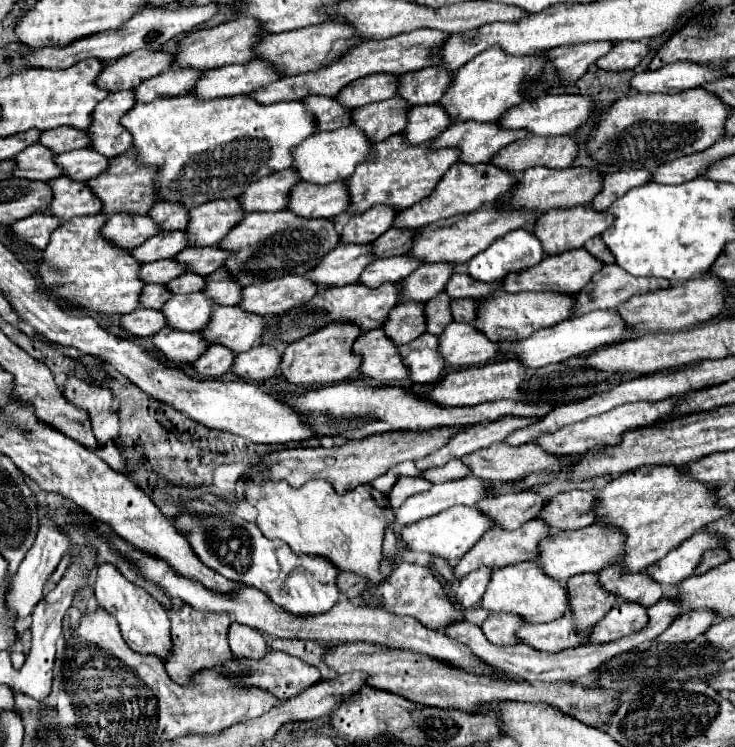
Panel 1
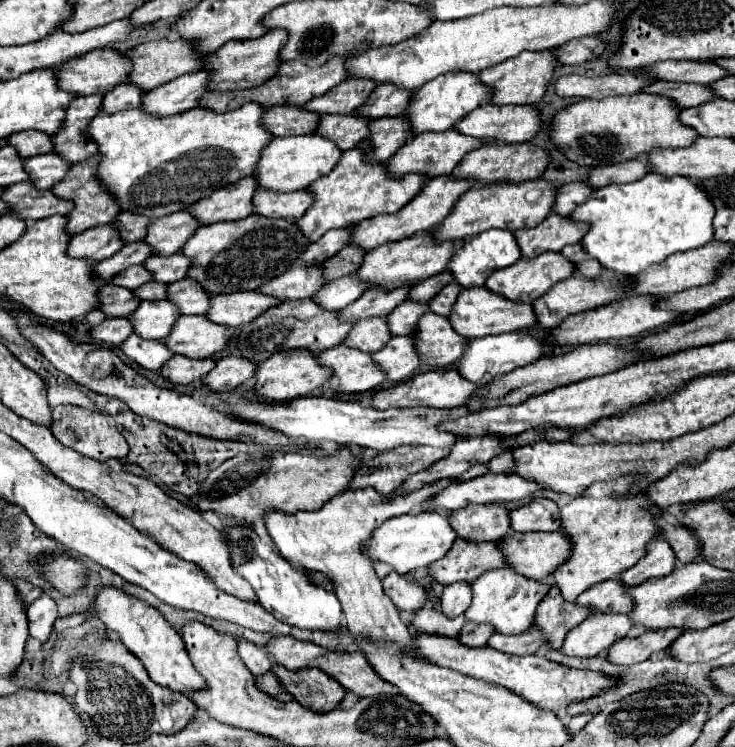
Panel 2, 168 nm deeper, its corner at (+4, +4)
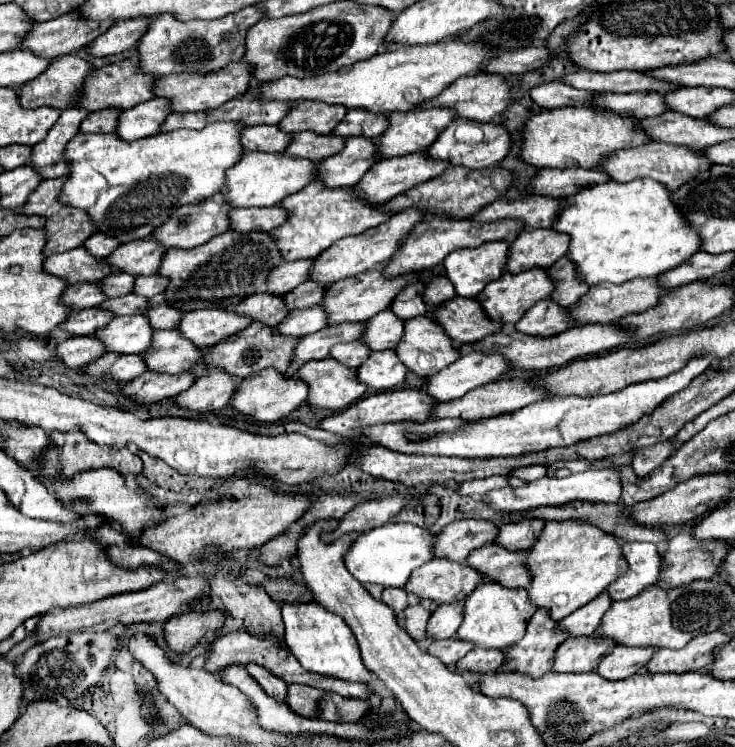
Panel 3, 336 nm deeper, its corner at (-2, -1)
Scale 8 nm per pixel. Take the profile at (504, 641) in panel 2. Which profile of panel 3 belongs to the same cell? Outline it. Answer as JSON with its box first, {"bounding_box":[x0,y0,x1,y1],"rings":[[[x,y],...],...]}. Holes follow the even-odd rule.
{"bounding_box":[455,648,503,674],"rings":[[[473,648],[455,664],[455,672],[459,672],[459,674],[463,674],[463,672],[479,672],[479,674],[493,672],[493,670],[497,670],[497,666],[501,666],[501,662],[503,662],[501,650]]]}

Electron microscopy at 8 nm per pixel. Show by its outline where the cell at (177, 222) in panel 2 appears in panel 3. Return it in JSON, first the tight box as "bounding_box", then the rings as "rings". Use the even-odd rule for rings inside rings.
{"bounding_box":[105,236,165,276],"rings":[[[149,236],[145,240],[119,246],[113,254],[105,258],[105,262],[109,262],[109,266],[115,272],[125,272],[133,276],[151,276],[157,272],[157,266],[163,254],[165,254],[165,248],[159,246],[159,242],[155,242]]]}

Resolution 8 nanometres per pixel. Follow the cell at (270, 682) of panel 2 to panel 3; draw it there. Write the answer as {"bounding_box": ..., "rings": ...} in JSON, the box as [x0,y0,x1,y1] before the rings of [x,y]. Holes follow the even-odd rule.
{"bounding_box":[287,686,325,718],"rings":[[[289,686],[289,696],[287,696],[287,704],[289,708],[303,716],[303,718],[319,718],[319,700],[325,696],[323,690],[317,688],[309,688],[309,686]]]}

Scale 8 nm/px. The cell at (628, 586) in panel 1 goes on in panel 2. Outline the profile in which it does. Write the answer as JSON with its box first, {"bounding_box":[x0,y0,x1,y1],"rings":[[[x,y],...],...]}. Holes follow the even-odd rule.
{"bounding_box":[577,581,631,613],"rings":[[[603,581],[577,597],[579,605],[587,605],[599,611],[613,611],[613,613],[631,613],[631,597],[627,597],[627,587],[617,581]]]}

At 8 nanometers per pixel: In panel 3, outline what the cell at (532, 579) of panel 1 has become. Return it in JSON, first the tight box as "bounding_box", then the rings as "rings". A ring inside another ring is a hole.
{"bounding_box":[457,582,537,650],"rings":[[[483,582],[481,586],[477,586],[477,590],[473,590],[473,594],[469,594],[463,604],[463,622],[457,630],[457,638],[473,642],[479,648],[503,650],[505,646],[511,646],[525,636],[527,622],[535,610],[537,606],[529,602],[523,588],[509,590],[505,586],[499,586],[497,582]]]}

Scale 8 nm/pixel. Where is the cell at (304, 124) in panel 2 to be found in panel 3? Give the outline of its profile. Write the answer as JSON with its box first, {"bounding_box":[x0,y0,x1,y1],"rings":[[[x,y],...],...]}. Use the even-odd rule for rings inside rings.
{"bounding_box":[241,126,291,152],"rings":[[[249,126],[241,134],[241,146],[247,152],[261,150],[261,152],[283,152],[291,142],[291,134],[281,132],[277,126]]]}

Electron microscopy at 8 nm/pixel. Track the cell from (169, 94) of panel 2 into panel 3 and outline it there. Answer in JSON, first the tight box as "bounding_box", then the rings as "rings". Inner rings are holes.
{"bounding_box":[115,98,171,142],"rings":[[[153,98],[153,100],[141,102],[141,104],[121,112],[115,134],[125,142],[153,136],[159,132],[163,120],[169,114],[171,114],[169,100],[165,100],[165,98]]]}

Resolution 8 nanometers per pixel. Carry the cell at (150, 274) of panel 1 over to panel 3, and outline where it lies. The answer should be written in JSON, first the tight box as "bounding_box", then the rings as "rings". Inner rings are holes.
{"bounding_box":[99,272,135,298],"rings":[[[113,272],[113,274],[105,276],[105,278],[99,282],[99,286],[101,286],[101,290],[103,290],[103,294],[105,294],[107,298],[119,298],[119,296],[125,296],[125,294],[131,292],[133,282],[135,282],[133,276]]]}

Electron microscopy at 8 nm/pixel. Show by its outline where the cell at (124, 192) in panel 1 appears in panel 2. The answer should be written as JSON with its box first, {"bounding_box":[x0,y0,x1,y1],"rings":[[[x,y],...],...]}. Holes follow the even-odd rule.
{"bounding_box":[53,155,119,235],"rings":[[[95,155],[83,163],[73,163],[73,167],[65,175],[65,179],[53,187],[57,197],[75,201],[75,209],[67,215],[69,217],[67,233],[71,233],[71,235],[77,235],[77,233],[97,227],[97,225],[113,223],[115,217],[119,215],[119,207],[115,207],[115,201],[111,201],[111,193],[103,191],[103,185],[99,185],[99,181],[95,181],[95,165],[99,165],[99,155]]]}

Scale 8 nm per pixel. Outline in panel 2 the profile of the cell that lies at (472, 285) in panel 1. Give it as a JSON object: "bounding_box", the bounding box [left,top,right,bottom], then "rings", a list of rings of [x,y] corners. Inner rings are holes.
{"bounding_box":[409,271,455,301],"rings":[[[443,271],[439,275],[427,277],[423,281],[419,281],[411,291],[409,291],[409,299],[413,301],[431,301],[431,297],[435,297],[447,283],[455,281],[455,277],[451,277],[449,271]]]}

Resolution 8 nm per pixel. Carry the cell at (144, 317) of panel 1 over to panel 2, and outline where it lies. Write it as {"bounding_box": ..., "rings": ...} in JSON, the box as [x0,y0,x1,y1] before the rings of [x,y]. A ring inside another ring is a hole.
{"bounding_box":[91,317,133,345],"rings":[[[107,317],[101,325],[93,327],[91,335],[103,343],[109,345],[121,345],[123,341],[127,341],[127,337],[133,333],[133,325],[129,321],[129,317]]]}

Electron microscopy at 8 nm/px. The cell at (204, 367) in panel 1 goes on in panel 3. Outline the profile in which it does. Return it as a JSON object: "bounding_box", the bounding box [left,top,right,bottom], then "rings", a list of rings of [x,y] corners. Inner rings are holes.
{"bounding_box":[121,372,193,404],"rings":[[[145,372],[131,382],[127,382],[121,388],[123,398],[133,400],[135,404],[153,404],[161,402],[165,398],[173,398],[179,392],[187,390],[193,384],[193,376],[183,372],[183,374],[155,374],[155,372]]]}

